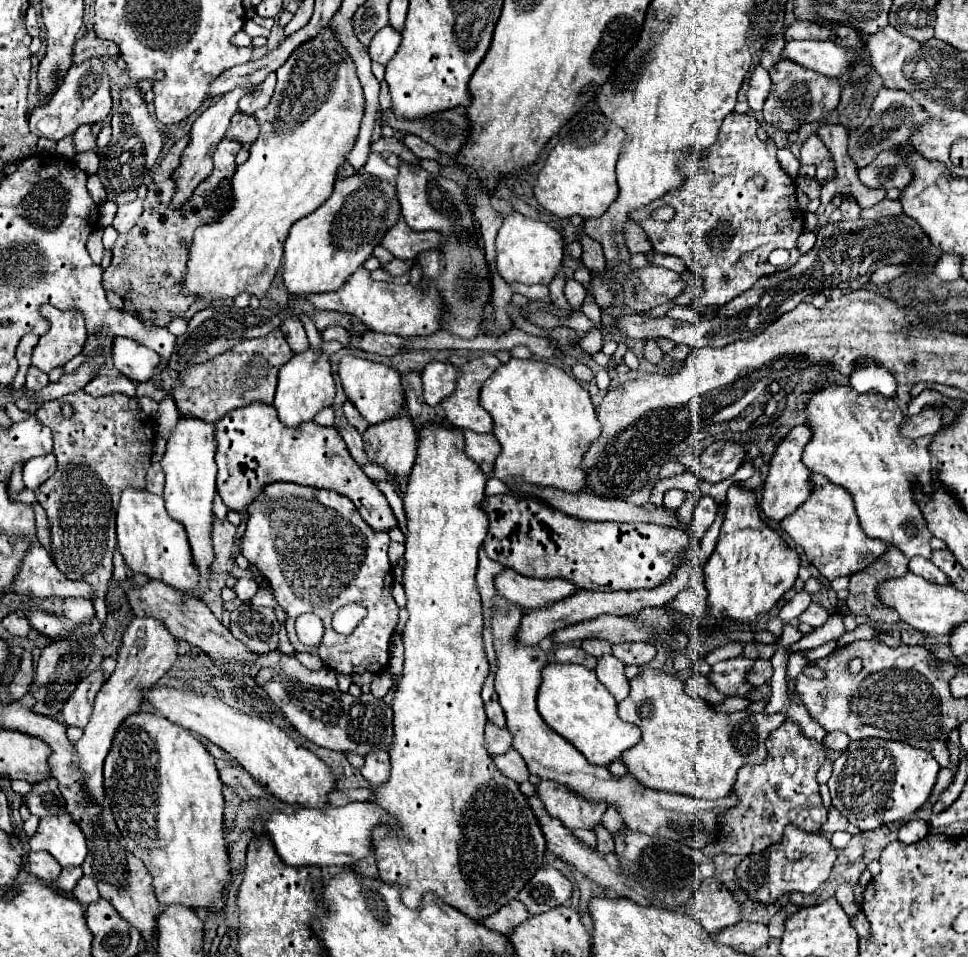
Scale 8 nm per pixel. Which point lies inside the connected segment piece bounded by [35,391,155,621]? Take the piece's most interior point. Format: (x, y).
(106, 444)

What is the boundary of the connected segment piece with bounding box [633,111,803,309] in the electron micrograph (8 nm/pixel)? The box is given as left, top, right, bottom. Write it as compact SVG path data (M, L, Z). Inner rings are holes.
M733 111L727 115L717 145L713 145L705 157L689 155L685 163L685 185L665 193L665 197L633 215L633 221L637 221L651 239L655 253L683 259L703 281L705 291L693 309L725 305L747 291L759 277L779 271L779 267L769 263L769 255L775 249L787 249L791 253L783 265L785 269L801 257L797 237L803 233L803 215L797 203L797 187L793 177L787 175L777 161L775 141L771 137L767 141L759 139L759 127L759 119L749 113ZM665 205L675 209L675 217L671 221L653 221L651 213ZM723 277L729 277L729 281L723 283Z

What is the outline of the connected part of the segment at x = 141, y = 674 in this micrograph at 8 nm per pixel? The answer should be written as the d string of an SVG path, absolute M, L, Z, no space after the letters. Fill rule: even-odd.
M133 617L129 627L123 633L123 645L117 653L117 669L109 677L109 681L101 687L95 705L91 721L83 729L83 737L75 743L75 753L79 761L75 763L75 769L83 771L83 783L87 799L95 805L103 805L105 793L103 793L103 761L109 753L113 735L117 727L121 725L121 719L125 719L129 713L139 711L141 705L141 689L155 685L177 661L177 647L179 639L175 639L169 629L155 617Z

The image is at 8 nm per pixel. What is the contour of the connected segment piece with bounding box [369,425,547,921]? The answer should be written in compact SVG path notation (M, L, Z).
M427 425L425 429L421 429L419 433L419 453L415 459L415 467L409 475L409 483L407 483L407 491L405 491L405 515L407 515L407 539L405 539L405 573L403 573L403 587L405 587L405 595L407 595L407 611L409 611L409 619L405 623L403 629L403 645L405 645L405 665L403 665L403 673L397 681L397 691L395 691L395 699L391 703L393 709L393 743L389 749L389 757L391 757L391 777L387 783L371 787L373 795L369 799L369 803L375 803L377 807L381 807L385 813L389 813L395 819L395 829L393 825L379 825L373 829L373 849L375 849L375 859L377 859L377 867L379 867L379 877L385 879L385 883L397 883L401 885L401 899L407 907L417 907L423 893L433 891L437 893L439 899L443 899L447 905L457 907L461 913L465 913L467 917L481 921L487 915L495 913L501 905L509 903L511 899L515 899L515 895L521 891L521 887L529 881L529 877L533 877L533 873L537 869L541 869L543 865L543 855L547 849L543 831L539 827L539 821L533 813L533 809L527 803L527 797L519 791L519 783L505 777L501 771L497 771L497 767L493 765L491 755L485 749L485 709L483 709L483 701L481 701L481 687L483 681L489 675L489 661L483 649L483 611L481 611L481 597L479 597L479 589L475 585L475 573L477 573L477 551L487 535L487 513L483 511L481 503L485 499L485 483L487 477L485 473L477 467L477 463L473 459L469 459L465 455L465 443L463 443L463 433L461 429L453 427L447 429L443 425Z

